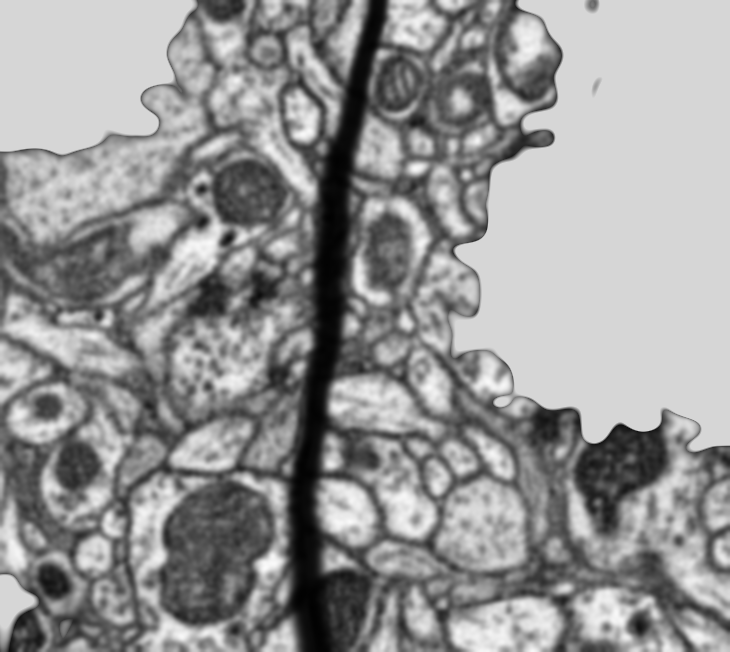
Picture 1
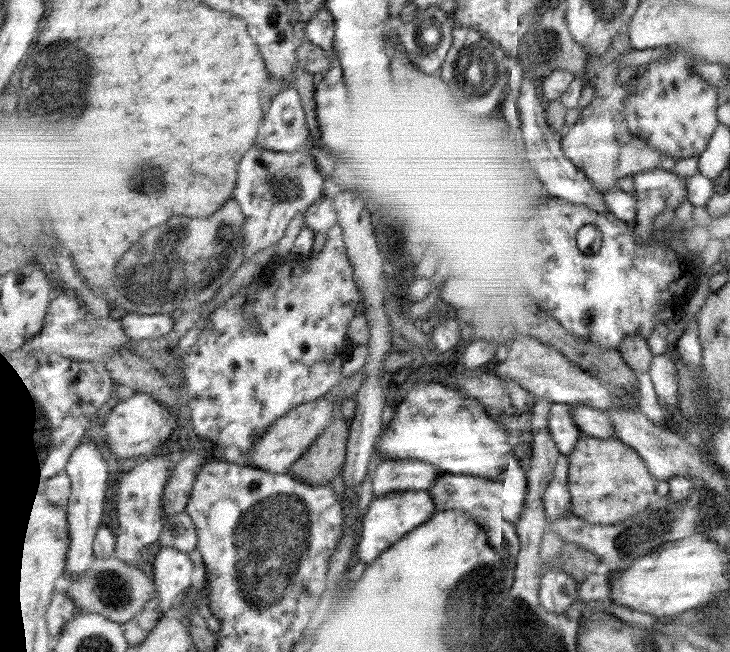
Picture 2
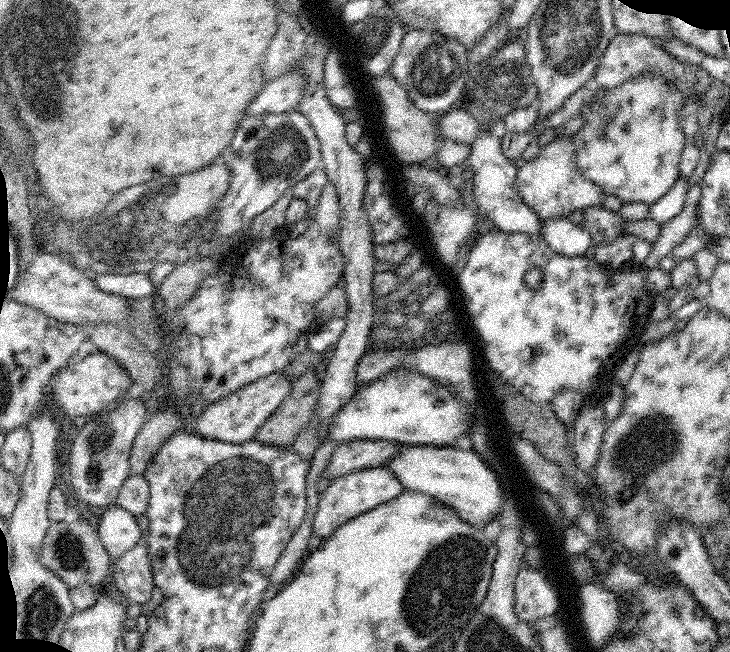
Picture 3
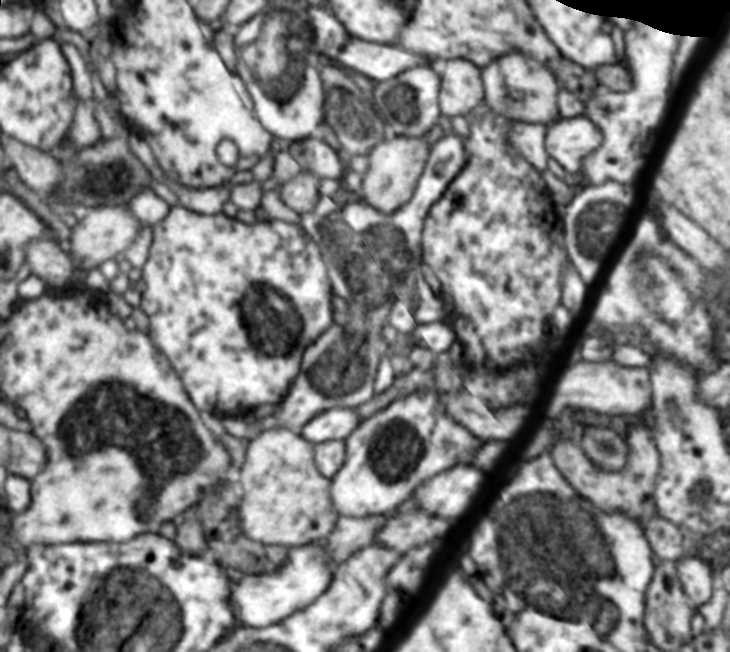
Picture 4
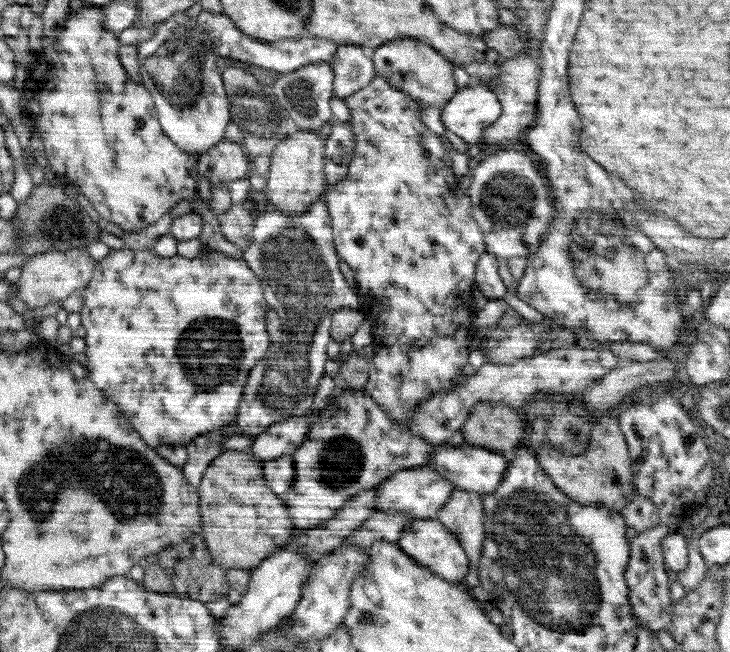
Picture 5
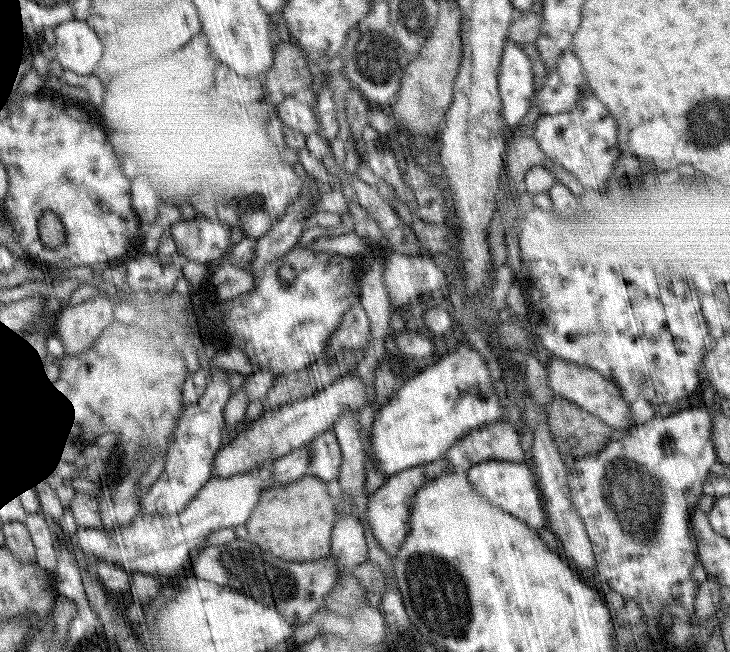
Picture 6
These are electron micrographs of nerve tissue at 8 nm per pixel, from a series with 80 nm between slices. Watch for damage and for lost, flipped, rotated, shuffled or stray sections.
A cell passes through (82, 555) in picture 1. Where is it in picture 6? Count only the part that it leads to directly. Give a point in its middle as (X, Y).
(728, 517)

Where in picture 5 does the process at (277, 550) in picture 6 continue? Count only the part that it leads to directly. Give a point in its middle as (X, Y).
(241, 522)

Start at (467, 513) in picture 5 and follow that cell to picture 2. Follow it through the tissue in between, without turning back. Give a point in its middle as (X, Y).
(391, 477)

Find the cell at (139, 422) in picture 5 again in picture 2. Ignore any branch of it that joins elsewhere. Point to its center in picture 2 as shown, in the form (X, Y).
(607, 297)

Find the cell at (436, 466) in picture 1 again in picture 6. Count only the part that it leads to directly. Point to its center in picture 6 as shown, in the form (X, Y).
(325, 459)

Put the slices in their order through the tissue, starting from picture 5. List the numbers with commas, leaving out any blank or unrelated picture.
5, 4, 1, 3, 2, 6

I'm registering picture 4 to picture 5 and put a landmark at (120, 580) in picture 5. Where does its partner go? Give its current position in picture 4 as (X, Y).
(150, 539)

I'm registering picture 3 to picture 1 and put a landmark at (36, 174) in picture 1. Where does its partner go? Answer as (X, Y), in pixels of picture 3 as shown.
(74, 143)

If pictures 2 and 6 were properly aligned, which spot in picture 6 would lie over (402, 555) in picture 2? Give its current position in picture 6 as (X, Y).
(507, 530)

